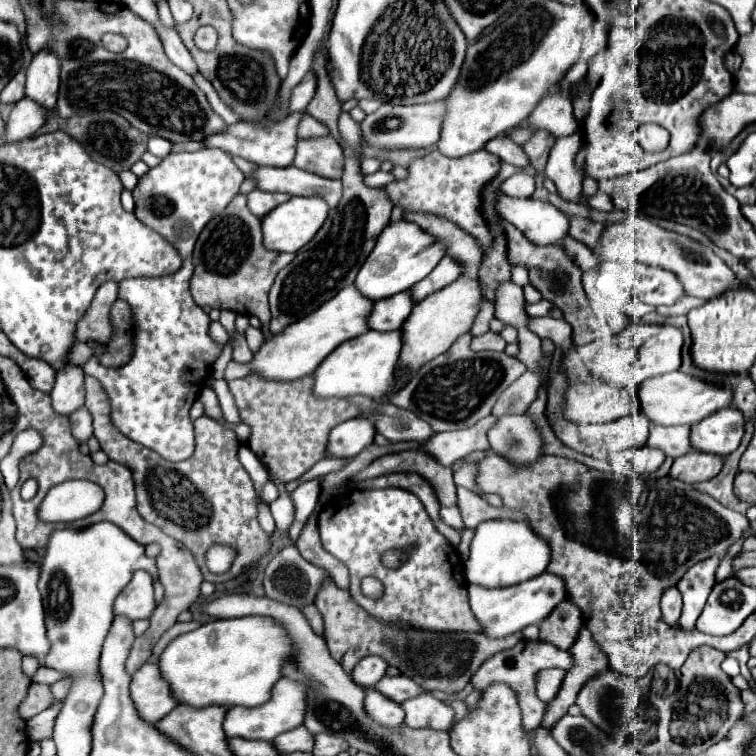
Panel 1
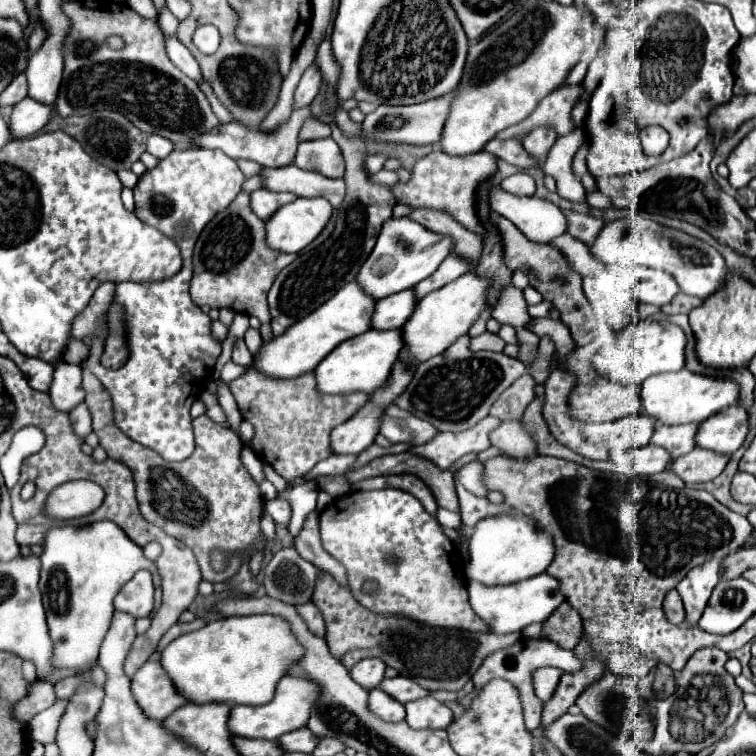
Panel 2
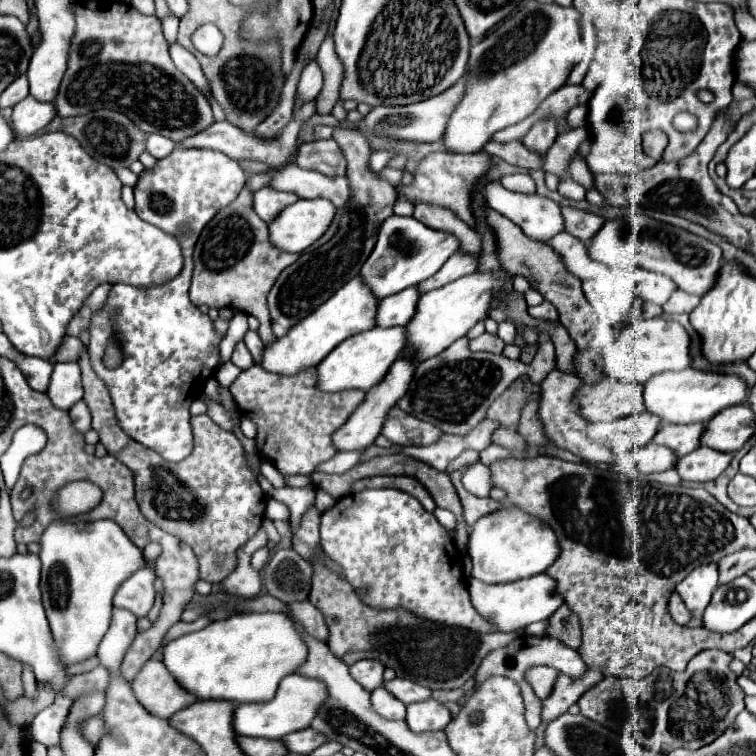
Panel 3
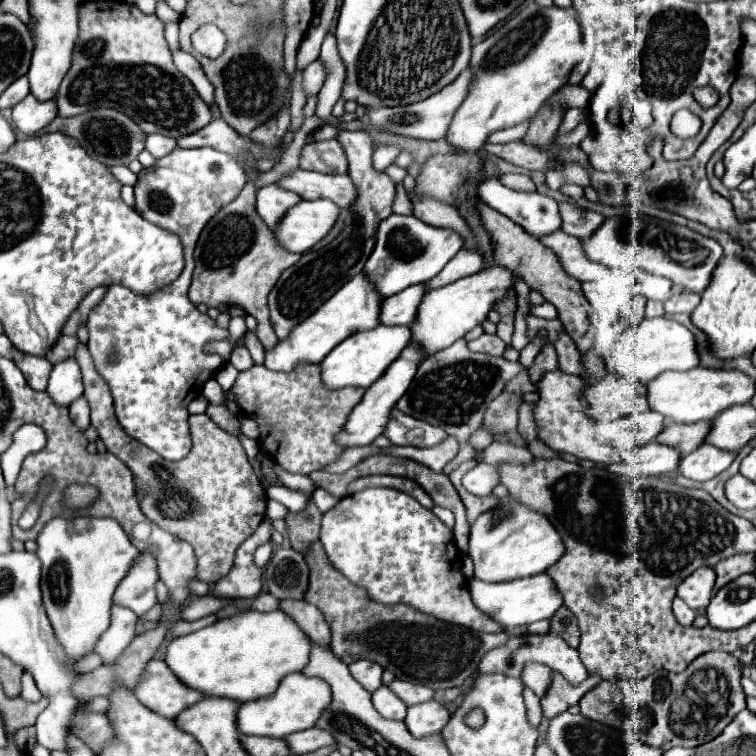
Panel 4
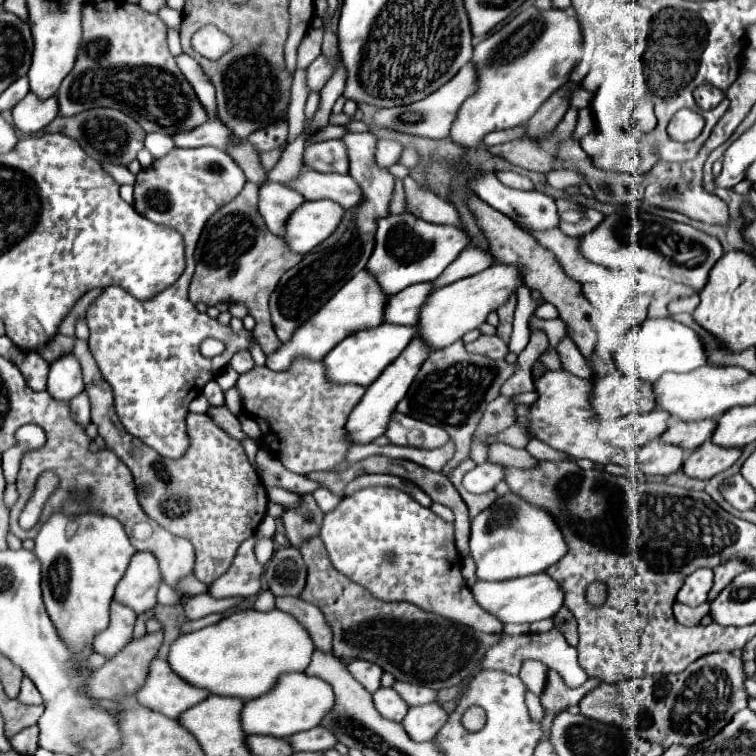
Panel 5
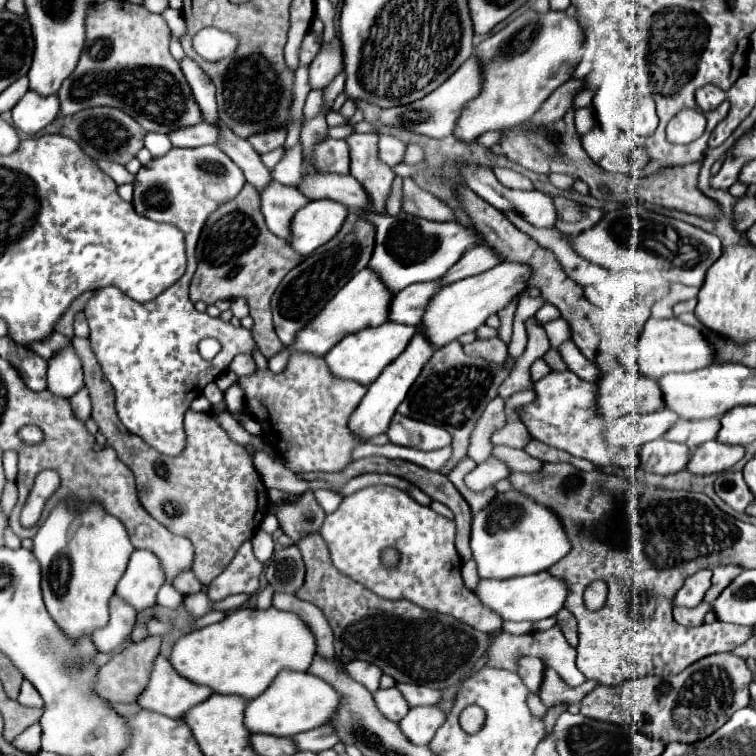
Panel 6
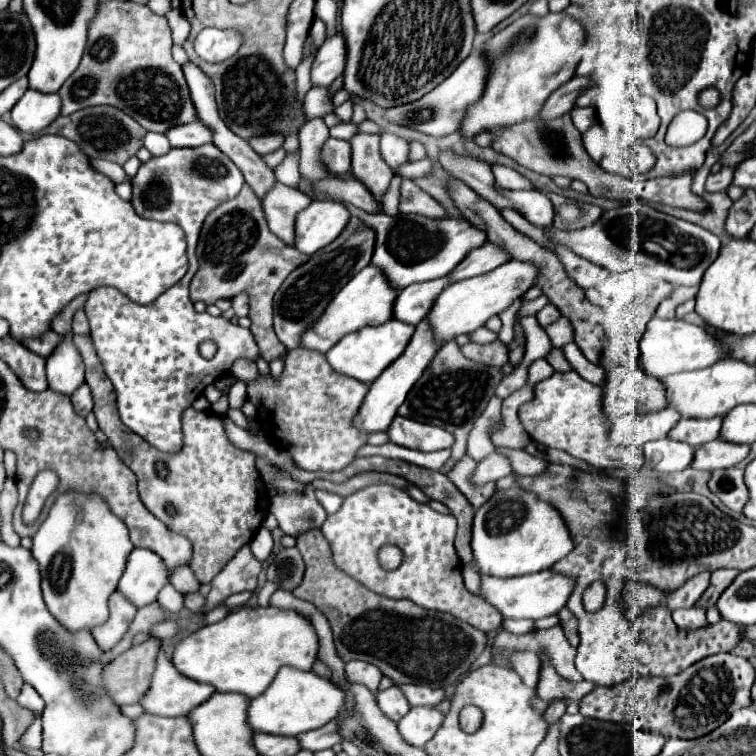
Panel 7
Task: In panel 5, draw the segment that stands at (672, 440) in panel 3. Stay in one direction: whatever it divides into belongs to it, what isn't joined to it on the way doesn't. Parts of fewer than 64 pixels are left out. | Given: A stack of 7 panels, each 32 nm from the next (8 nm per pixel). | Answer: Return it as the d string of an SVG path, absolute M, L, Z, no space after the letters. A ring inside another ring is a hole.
M698 420L698 422L672 422L668 426L668 432L664 432L662 440L668 444L678 444L686 448L686 452L692 452L700 444L712 438L718 422L716 420Z

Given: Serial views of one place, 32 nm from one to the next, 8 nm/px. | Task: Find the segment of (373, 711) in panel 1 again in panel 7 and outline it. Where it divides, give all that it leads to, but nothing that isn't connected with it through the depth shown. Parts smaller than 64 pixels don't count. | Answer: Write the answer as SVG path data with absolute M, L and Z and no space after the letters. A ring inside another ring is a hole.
M390 686L388 690L382 690L376 694L378 698L378 704L380 704L380 710L390 718L390 720L400 720L402 716L408 714L410 710L410 704L408 700L404 698L402 690L398 686Z

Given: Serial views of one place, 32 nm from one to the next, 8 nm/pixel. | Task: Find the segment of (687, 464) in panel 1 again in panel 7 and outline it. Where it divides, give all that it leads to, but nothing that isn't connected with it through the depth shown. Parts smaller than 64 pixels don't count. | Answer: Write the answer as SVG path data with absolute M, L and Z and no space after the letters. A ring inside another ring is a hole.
M712 440L696 448L696 456L692 460L692 468L696 470L718 470L718 468L732 468L740 464L750 452L748 444L732 444L726 440Z

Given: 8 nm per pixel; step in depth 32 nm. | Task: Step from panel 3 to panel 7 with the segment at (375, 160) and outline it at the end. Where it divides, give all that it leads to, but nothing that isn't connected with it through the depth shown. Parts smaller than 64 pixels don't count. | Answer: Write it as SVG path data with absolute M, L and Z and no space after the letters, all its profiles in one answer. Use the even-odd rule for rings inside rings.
M382 134L380 150L382 150L382 158L392 168L392 172L396 172L402 164L408 162L408 154L410 154L408 140L404 140L396 134Z

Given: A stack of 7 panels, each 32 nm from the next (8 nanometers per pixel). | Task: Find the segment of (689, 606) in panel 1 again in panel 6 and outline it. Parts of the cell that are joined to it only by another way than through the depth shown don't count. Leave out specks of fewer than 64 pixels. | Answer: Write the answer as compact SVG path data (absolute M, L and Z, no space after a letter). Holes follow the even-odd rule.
M700 570L694 576L690 576L684 582L684 586L676 592L676 596L672 598L672 604L674 606L686 606L686 608L698 606L704 598L706 590L710 588L710 578L712 578L710 570Z

